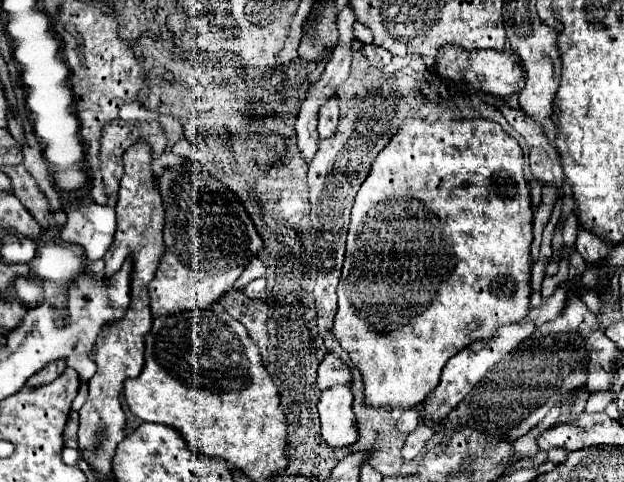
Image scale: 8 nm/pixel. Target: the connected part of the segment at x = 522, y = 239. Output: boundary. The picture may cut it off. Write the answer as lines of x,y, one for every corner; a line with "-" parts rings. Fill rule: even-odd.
419,117
405,119
387,147
377,155
375,163
361,189
357,191
355,205
351,209
351,223
347,233
347,249
345,263
341,271
341,281
337,285
339,295
339,311
335,315
333,335
341,343
341,347
351,355
355,367
363,375
365,383
365,403
373,407
391,407
391,409
411,409
419,401
423,401
433,387
437,387
437,379
441,377
441,369
445,363
461,351
461,347
469,347
475,339
489,339
495,335
497,327
521,321
529,311
529,275
531,275
530,246
533,241
534,211
528,184
523,173
523,151
519,143
509,137
499,123
489,119
459,119
459,121
425,121
-
417,187
419,193
427,199
423,201
405,201
403,195
409,195
409,189

